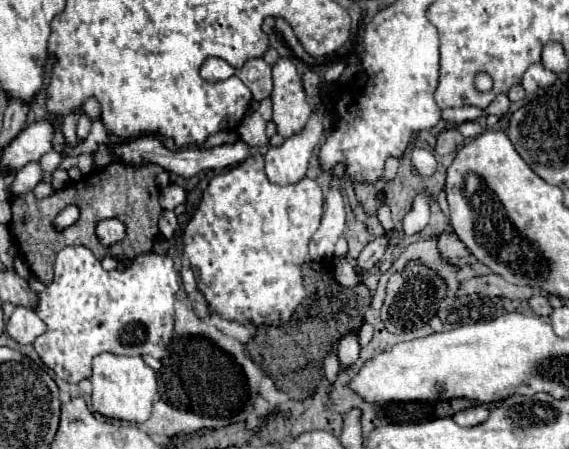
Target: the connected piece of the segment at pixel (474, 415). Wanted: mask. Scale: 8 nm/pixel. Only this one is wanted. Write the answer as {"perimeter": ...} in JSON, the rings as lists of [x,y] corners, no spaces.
{"perimeter":[[[472,406],[468,410],[454,414],[454,422],[460,426],[476,426],[484,422],[484,418],[488,418],[488,408],[482,408],[482,406]]]}

